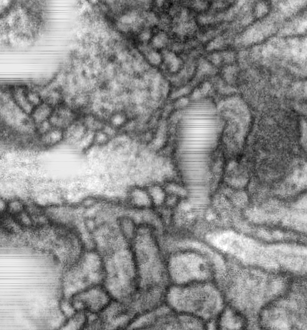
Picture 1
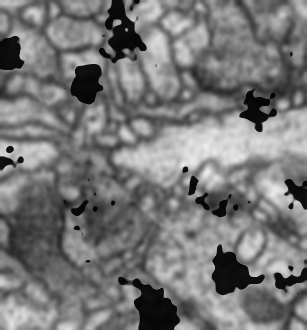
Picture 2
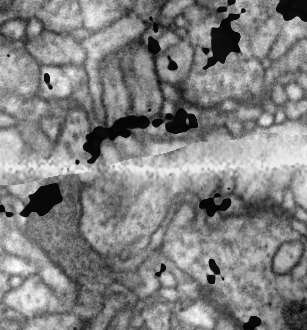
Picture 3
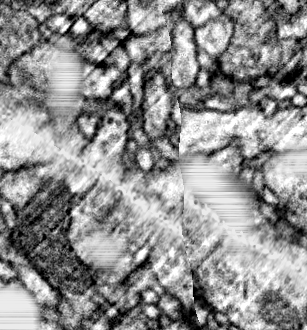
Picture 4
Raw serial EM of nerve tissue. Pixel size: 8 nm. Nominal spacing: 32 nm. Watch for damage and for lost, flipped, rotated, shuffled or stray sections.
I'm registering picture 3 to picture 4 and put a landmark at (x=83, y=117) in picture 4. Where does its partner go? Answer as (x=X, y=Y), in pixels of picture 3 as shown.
(x=45, y=119)

